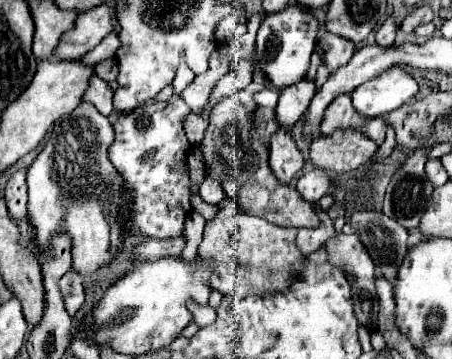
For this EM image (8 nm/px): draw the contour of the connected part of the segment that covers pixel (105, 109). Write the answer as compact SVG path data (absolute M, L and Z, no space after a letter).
M94 75L94 79L90 79L90 87L88 89L90 91L88 91L88 95L84 95L84 101L96 105L98 111L108 117L114 111L114 103L112 103L114 91L110 89L110 85L106 81L102 81L98 75Z

